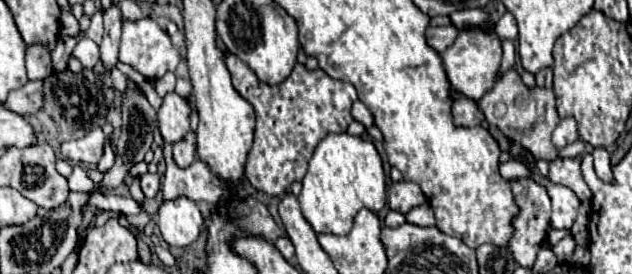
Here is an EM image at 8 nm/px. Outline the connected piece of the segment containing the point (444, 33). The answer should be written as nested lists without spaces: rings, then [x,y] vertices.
[[[429,26],[427,32],[425,32],[425,38],[427,38],[427,44],[437,50],[437,52],[443,52],[447,46],[453,44],[453,40],[457,38],[459,30],[455,26],[439,26],[439,28],[433,28]]]

